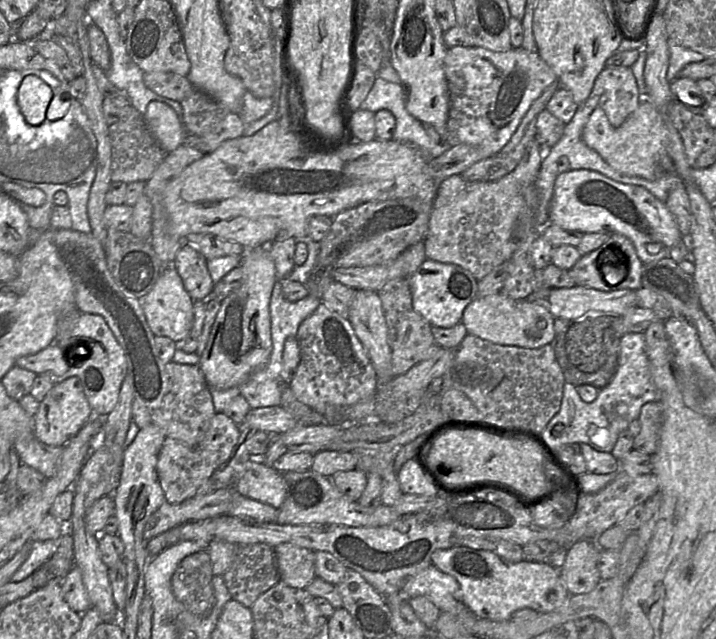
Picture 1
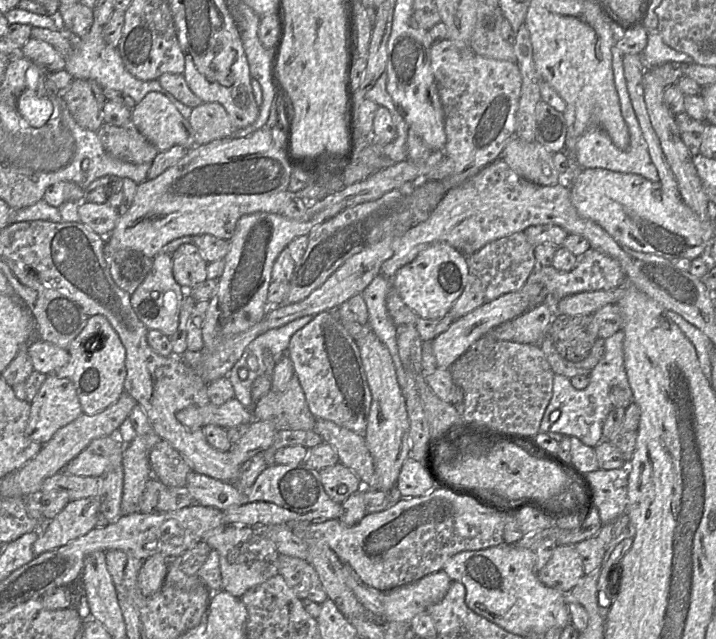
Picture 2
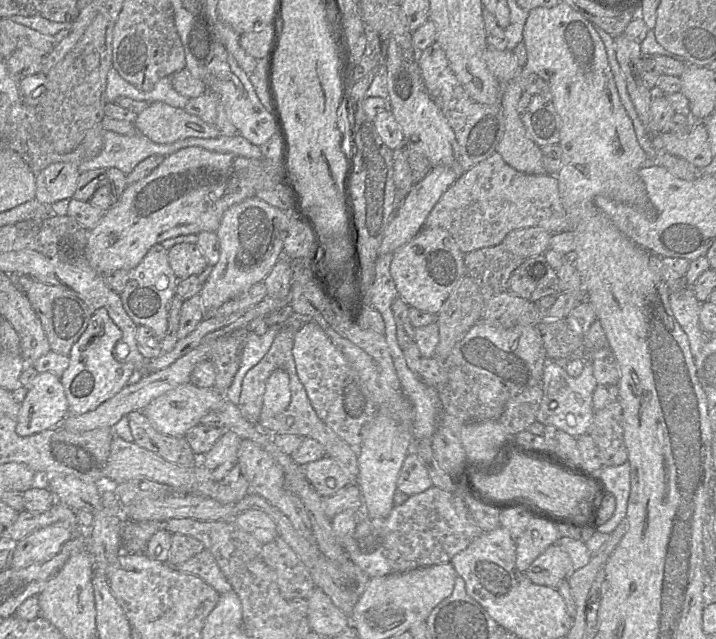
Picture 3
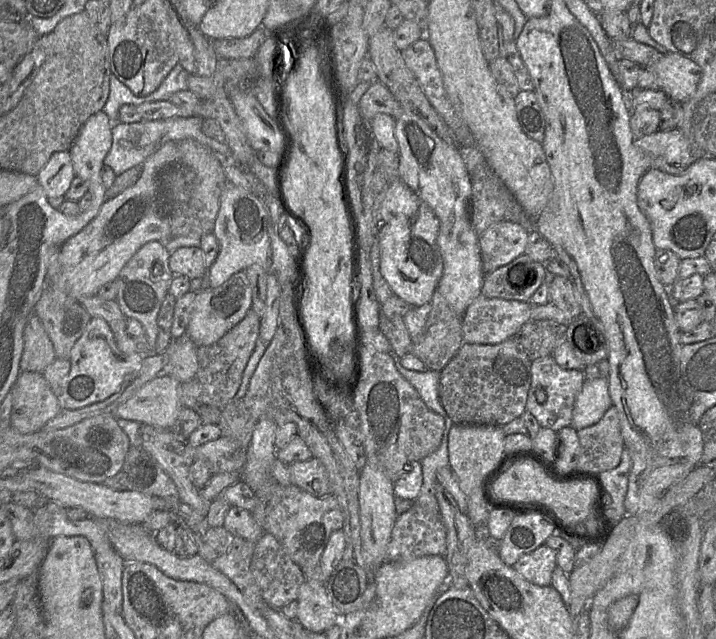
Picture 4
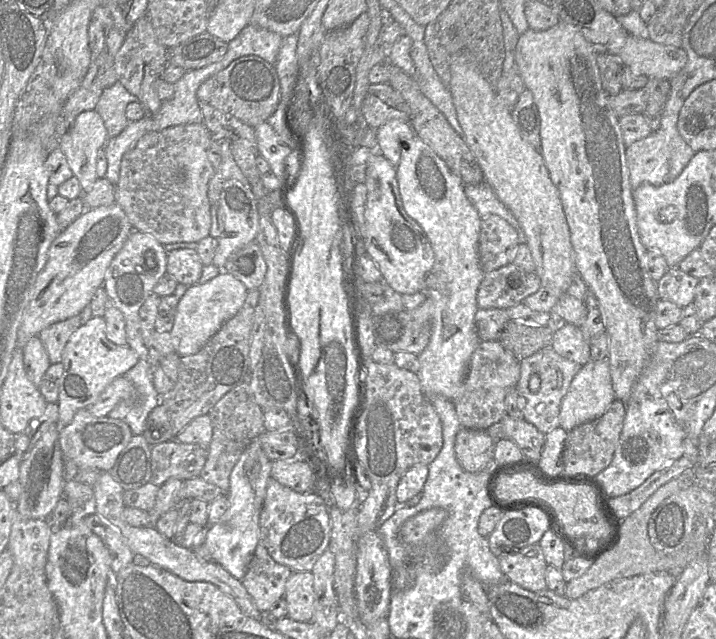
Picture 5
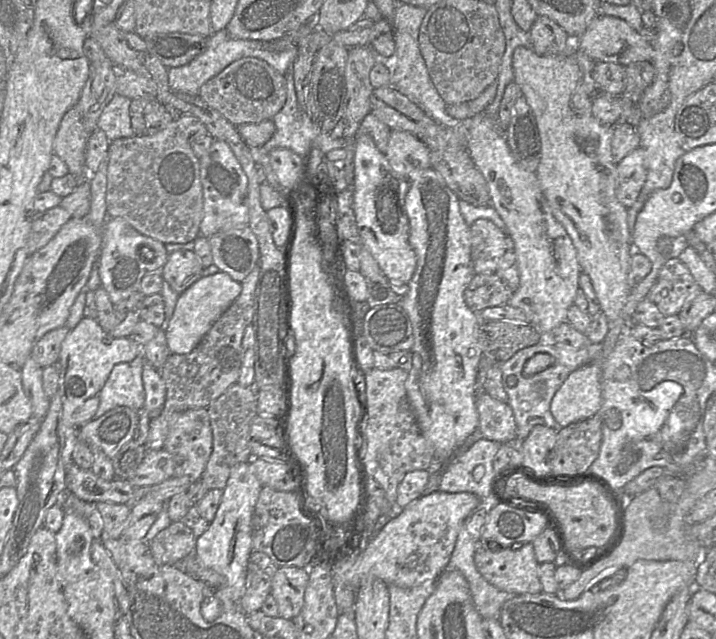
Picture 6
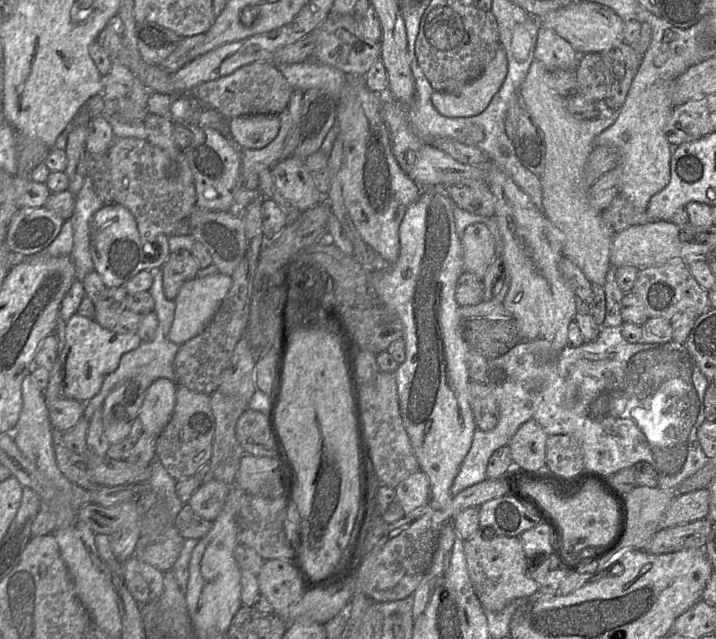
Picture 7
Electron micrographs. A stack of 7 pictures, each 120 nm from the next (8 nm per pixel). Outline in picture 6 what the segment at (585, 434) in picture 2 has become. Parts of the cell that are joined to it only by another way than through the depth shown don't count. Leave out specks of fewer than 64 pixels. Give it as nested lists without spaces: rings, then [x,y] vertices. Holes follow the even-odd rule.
[[[543,337],[538,344],[519,350],[509,360],[499,363],[503,375],[503,386],[508,395],[507,403],[515,417],[517,441],[524,440],[536,425],[544,425],[557,432],[562,428],[550,411],[550,404],[555,393],[571,372],[590,363],[600,355],[602,349],[602,343],[588,342],[577,349],[566,344],[555,343],[548,337]],[[538,353],[550,355],[552,357],[551,365],[532,376],[524,375],[523,369],[526,362]]]

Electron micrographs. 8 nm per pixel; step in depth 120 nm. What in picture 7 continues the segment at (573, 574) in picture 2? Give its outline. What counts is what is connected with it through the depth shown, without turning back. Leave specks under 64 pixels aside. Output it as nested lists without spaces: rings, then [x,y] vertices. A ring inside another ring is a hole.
[[[482,528],[464,541],[467,570],[473,589],[484,610],[499,612],[520,597],[535,597],[539,584],[529,575],[528,558],[519,537],[496,536],[492,529]]]

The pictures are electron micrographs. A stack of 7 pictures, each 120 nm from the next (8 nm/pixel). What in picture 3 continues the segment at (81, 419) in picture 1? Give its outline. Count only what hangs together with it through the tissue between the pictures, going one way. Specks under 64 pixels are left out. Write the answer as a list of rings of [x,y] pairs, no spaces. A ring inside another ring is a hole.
[[[52,372],[38,373],[21,403],[16,433],[26,437],[56,428],[69,412],[60,378]]]

